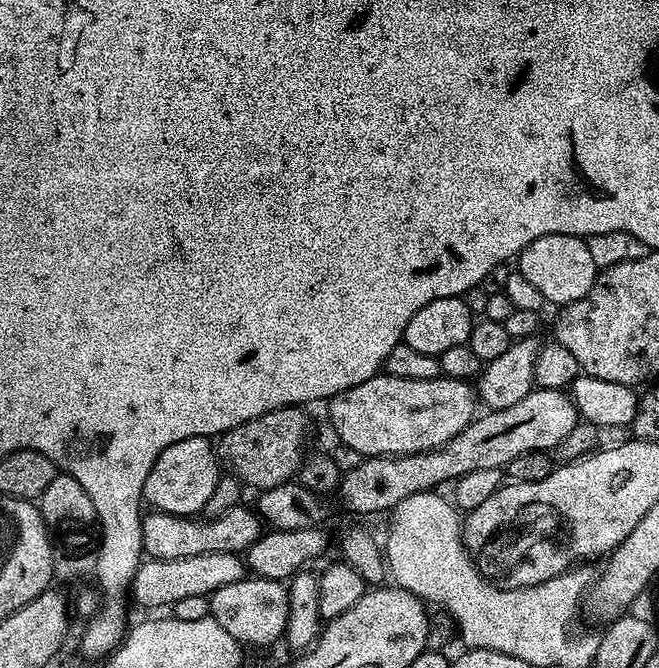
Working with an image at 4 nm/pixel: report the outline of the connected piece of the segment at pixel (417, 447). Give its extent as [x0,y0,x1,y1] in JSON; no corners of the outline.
[327,374,478,457]

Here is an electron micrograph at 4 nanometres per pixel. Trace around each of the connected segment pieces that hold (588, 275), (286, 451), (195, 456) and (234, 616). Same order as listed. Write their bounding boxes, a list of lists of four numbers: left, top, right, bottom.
[[518,234,598,306],[218,407,308,490],[144,436,222,517],[208,576,288,648]]

